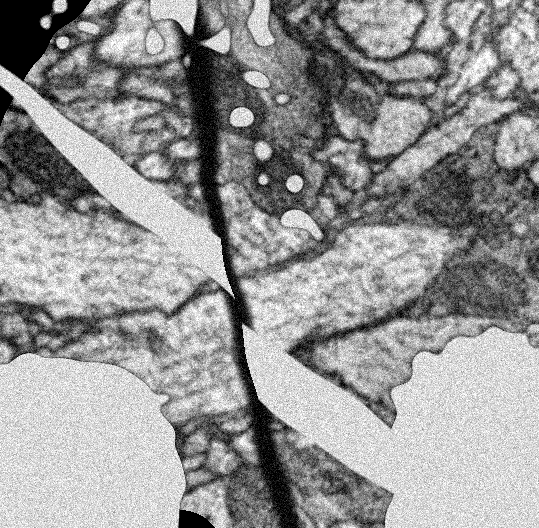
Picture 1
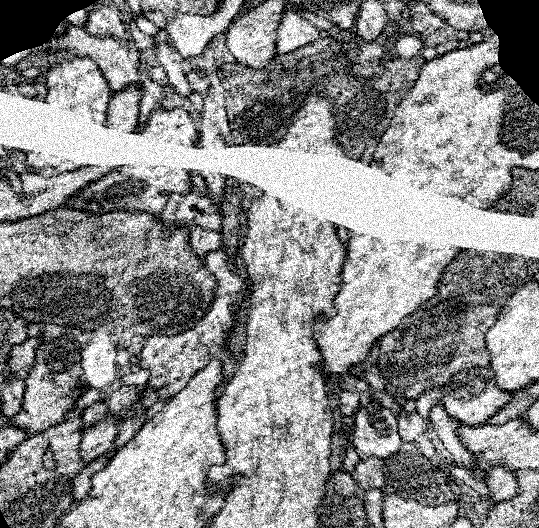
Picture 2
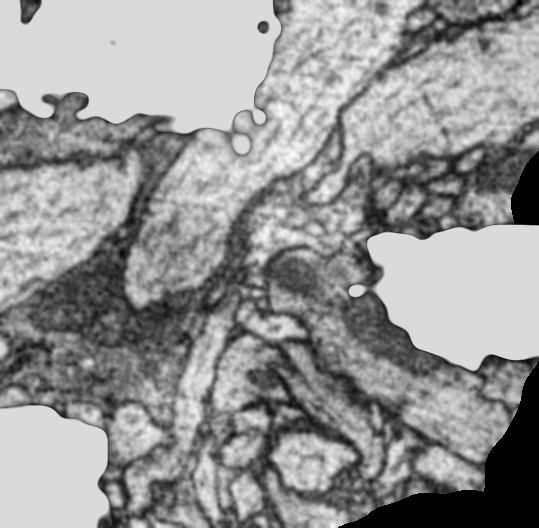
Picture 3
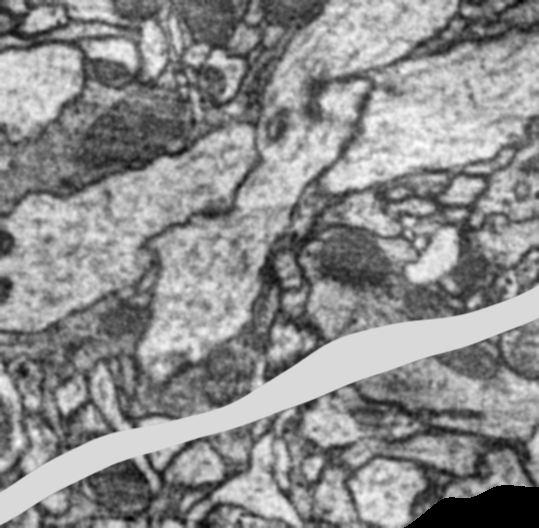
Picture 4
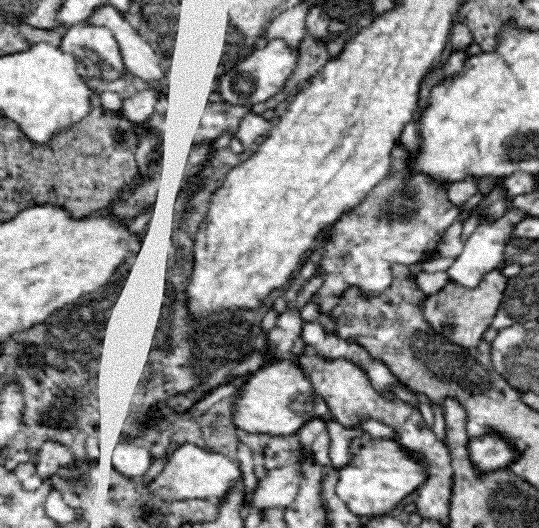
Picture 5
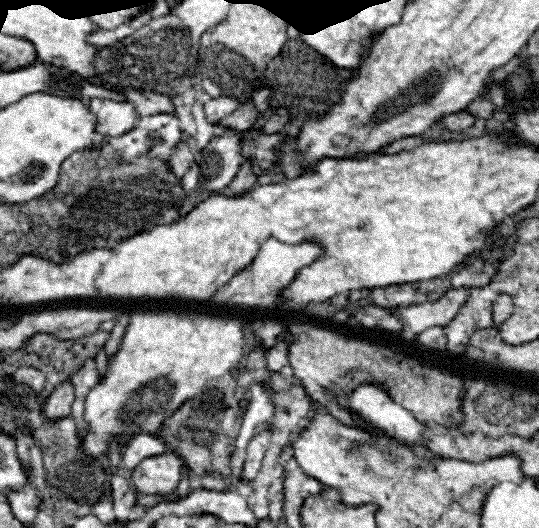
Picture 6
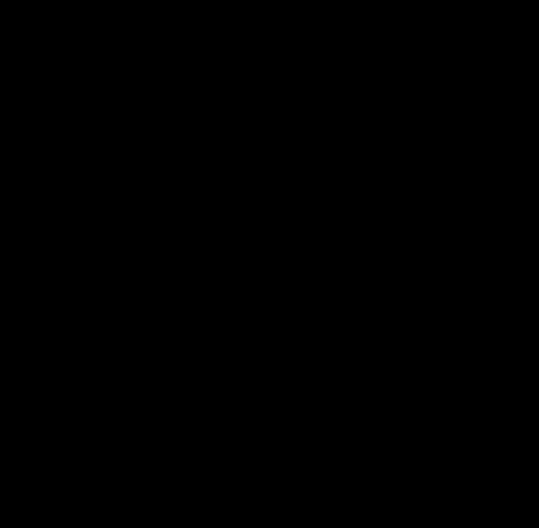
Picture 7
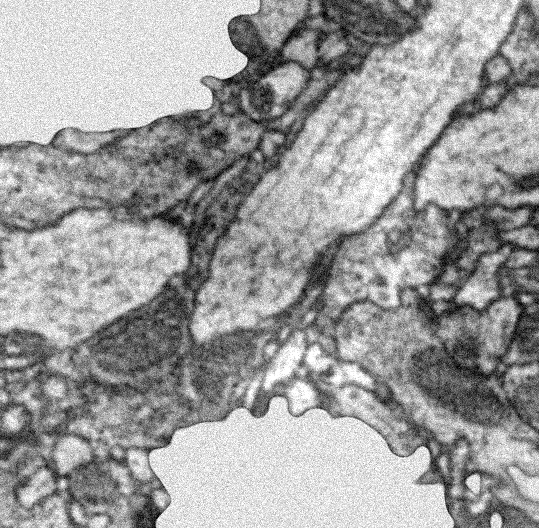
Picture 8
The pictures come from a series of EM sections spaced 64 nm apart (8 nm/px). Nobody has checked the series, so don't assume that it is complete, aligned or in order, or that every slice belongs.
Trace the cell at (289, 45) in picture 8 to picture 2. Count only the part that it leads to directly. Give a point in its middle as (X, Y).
(368, 473)

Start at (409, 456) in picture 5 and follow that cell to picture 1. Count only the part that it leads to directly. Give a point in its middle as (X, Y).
(383, 25)

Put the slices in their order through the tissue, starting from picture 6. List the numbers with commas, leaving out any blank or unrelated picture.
6, 4, 2, 1, 3, 8, 5

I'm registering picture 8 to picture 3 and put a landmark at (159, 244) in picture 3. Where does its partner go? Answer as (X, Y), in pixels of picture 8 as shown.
(224, 290)

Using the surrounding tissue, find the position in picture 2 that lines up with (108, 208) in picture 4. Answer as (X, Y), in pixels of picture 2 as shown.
(417, 258)

